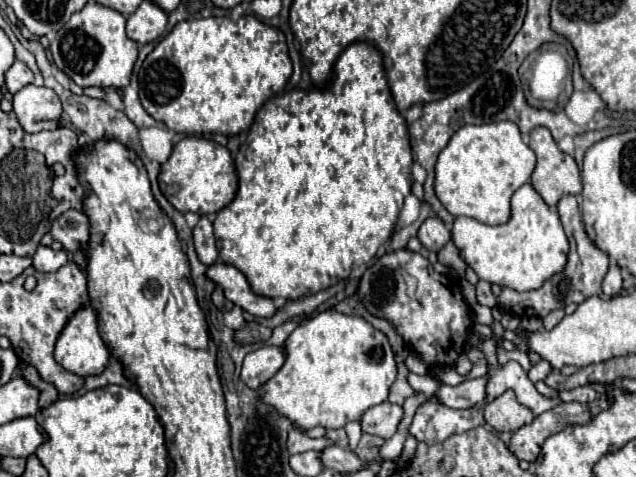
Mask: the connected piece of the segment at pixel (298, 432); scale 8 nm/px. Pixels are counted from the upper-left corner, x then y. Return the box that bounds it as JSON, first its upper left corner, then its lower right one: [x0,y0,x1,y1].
[287,427,335,453]

